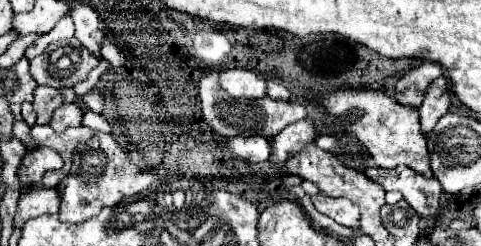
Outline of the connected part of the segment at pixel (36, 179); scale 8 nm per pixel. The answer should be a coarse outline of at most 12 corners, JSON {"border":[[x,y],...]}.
{"border":[[26,154],[20,166],[22,192],[42,188],[42,174],[60,168],[58,154]]}

